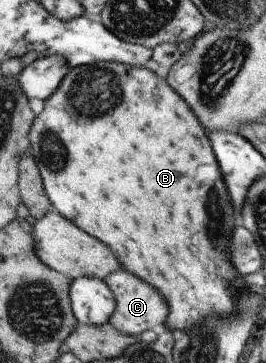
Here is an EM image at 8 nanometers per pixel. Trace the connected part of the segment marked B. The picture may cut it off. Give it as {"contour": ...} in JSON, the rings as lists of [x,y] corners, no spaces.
{"contour":[[[116,62],[90,63],[71,69],[66,74],[65,80],[62,80],[58,91],[45,102],[44,111],[37,114],[29,138],[31,152],[39,165],[38,168],[53,209],[73,221],[81,230],[97,237],[104,244],[110,244],[110,248],[114,248],[114,252],[118,252],[118,258],[122,260],[126,270],[134,272],[136,276],[142,276],[146,282],[154,284],[162,292],[162,296],[166,296],[166,304],[170,304],[170,320],[168,320],[170,328],[180,328],[180,333],[192,330],[197,327],[196,324],[200,320],[202,322],[210,320],[208,318],[208,316],[212,316],[210,312],[214,312],[214,316],[218,316],[218,318],[222,318],[222,314],[226,318],[230,318],[230,314],[237,317],[234,310],[236,310],[236,302],[240,300],[243,286],[240,274],[234,270],[232,264],[228,264],[230,236],[234,232],[237,215],[234,214],[234,208],[230,204],[224,176],[213,156],[212,146],[209,144],[205,130],[198,118],[194,116],[193,110],[182,100],[180,94],[172,86],[166,84],[163,74],[159,70],[148,68],[148,66],[129,66]]]}

